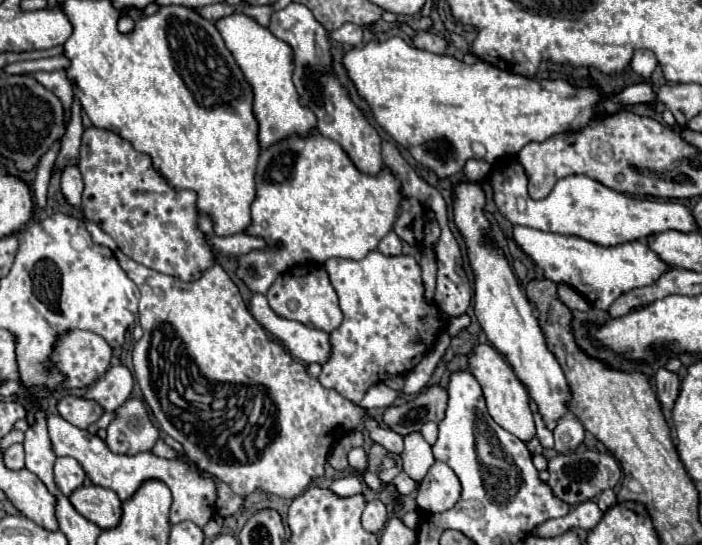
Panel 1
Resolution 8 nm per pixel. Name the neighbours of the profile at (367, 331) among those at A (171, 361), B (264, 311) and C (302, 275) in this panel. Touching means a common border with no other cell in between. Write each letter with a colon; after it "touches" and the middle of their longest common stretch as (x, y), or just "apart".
A: touches (336, 392)
B: touches (332, 350)
C: touches (336, 296)

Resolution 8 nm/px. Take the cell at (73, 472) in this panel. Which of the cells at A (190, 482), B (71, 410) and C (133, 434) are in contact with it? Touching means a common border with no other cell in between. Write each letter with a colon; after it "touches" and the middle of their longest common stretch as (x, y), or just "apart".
A: touches (78, 463)
B: apart
C: apart

